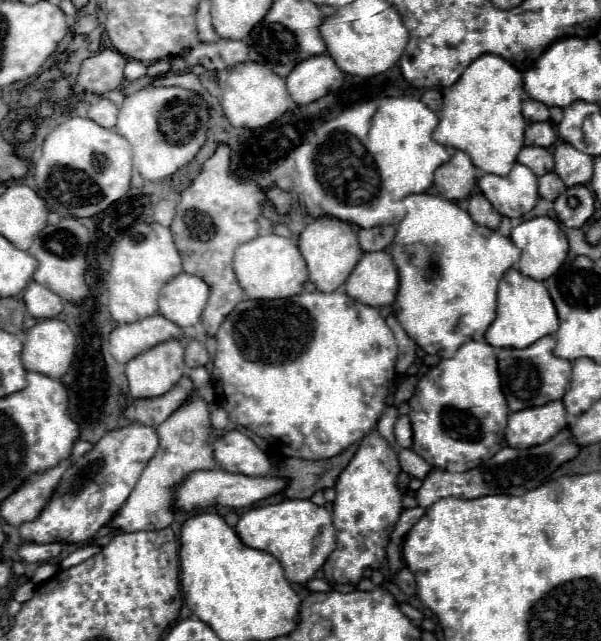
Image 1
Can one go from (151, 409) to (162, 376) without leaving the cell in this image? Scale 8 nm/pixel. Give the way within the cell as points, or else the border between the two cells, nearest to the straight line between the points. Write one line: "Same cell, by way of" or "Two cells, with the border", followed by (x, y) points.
Two cells, with the border (132, 401), (156, 399), (158, 396), (163, 396), (185, 377)

